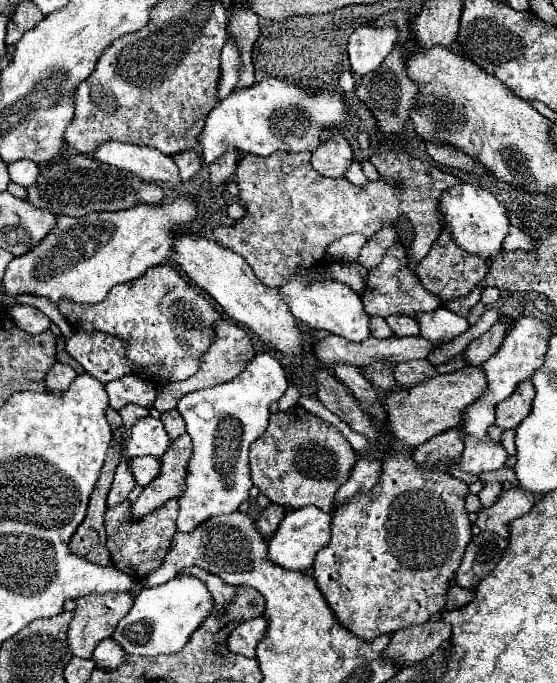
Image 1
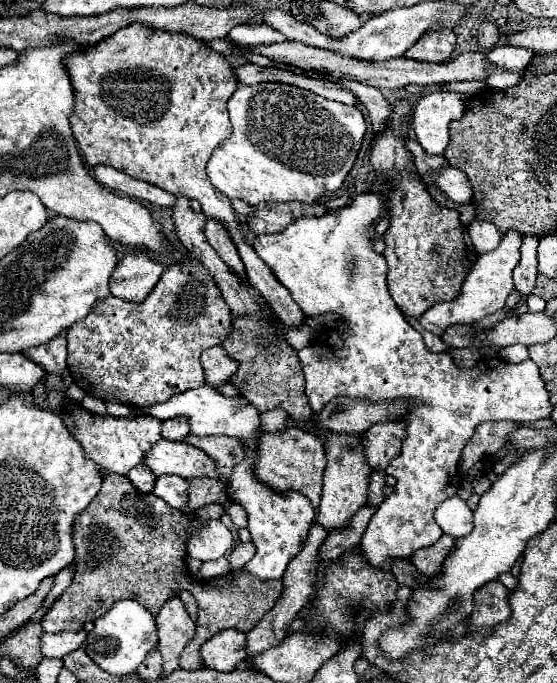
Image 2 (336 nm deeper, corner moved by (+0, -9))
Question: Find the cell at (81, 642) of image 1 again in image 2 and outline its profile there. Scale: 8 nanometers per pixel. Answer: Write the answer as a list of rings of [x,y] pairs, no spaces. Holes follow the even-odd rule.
[[[80,630],[80,632],[60,632],[60,634],[42,634],[42,652],[46,658],[64,658],[70,652],[78,650],[84,640],[86,640],[88,632]]]

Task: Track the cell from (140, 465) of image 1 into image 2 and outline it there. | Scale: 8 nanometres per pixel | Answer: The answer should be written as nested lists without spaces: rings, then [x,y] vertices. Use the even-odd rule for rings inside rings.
[[[158,476],[152,494],[160,496],[172,508],[184,510],[186,508],[186,496],[188,496],[188,482],[180,476]]]

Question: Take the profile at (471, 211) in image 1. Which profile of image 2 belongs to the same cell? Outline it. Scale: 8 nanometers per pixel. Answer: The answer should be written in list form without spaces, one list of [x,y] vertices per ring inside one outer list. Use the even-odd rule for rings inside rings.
[[[476,220],[476,222],[472,222],[468,226],[468,234],[470,234],[470,240],[472,240],[472,244],[474,244],[478,254],[492,252],[500,244],[500,240],[502,240],[502,236],[494,228],[494,224],[480,222],[480,220]]]

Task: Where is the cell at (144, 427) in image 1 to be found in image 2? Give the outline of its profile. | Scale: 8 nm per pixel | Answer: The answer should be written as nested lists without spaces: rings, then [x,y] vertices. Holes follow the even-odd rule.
[[[170,440],[156,442],[148,450],[148,454],[144,454],[144,464],[152,470],[154,476],[164,474],[176,474],[180,478],[210,476],[220,480],[218,474],[214,472],[216,468],[212,460],[196,446],[186,442],[170,442]]]

